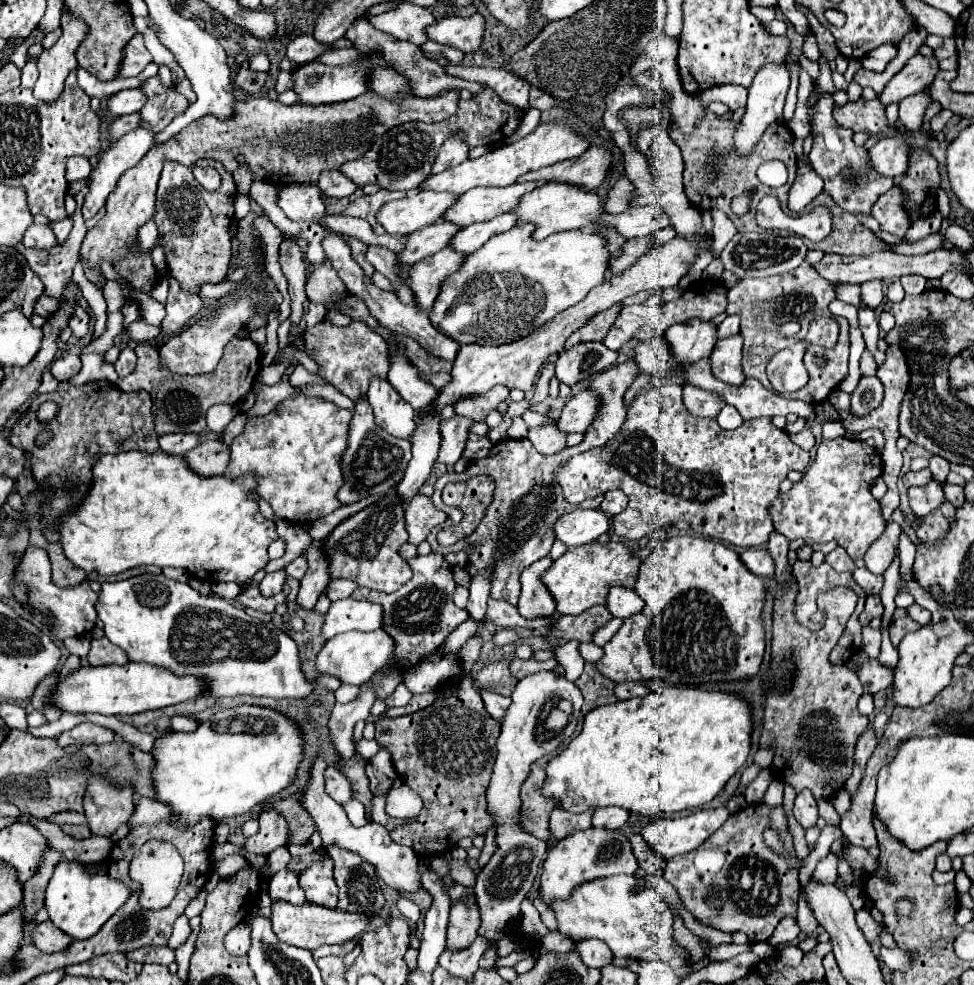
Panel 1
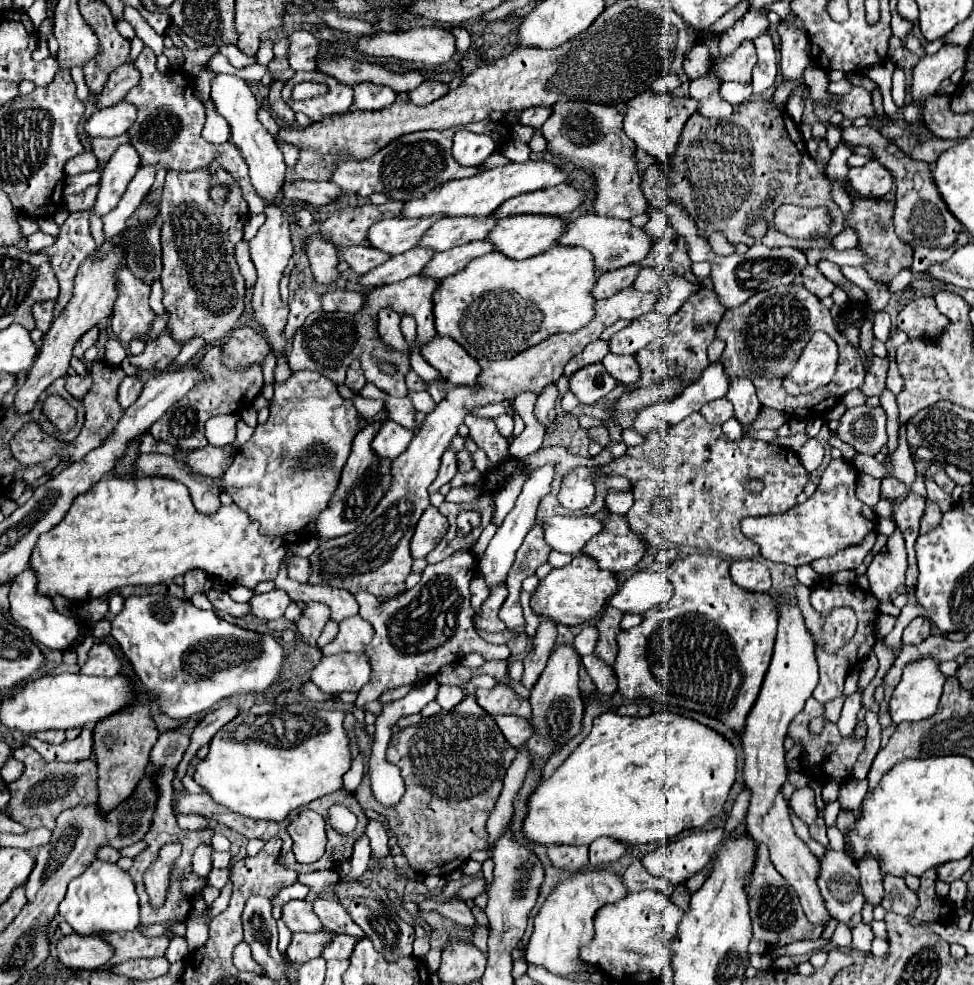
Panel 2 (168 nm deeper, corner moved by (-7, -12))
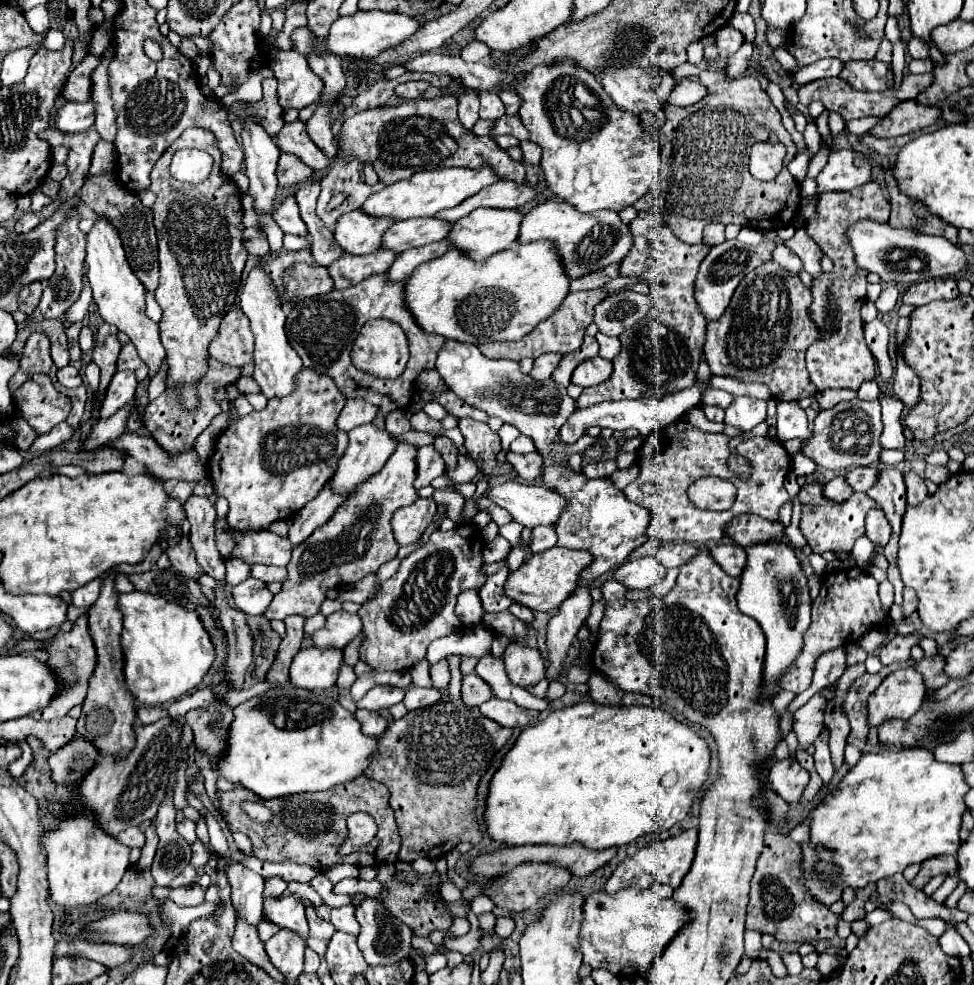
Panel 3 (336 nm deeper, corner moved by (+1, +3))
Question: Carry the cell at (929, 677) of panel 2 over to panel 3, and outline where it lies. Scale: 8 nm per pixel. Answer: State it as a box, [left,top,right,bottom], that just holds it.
[869,665,925,727]

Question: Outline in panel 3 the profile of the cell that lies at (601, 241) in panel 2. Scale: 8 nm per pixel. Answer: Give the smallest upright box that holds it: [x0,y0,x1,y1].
[519,201,631,279]

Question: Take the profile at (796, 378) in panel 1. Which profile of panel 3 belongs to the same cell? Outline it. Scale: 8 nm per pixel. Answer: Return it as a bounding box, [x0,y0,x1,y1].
[805,181,889,391]

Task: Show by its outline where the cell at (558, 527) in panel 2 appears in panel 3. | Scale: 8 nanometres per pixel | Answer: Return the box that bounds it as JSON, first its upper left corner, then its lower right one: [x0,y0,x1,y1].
[489,481,569,529]

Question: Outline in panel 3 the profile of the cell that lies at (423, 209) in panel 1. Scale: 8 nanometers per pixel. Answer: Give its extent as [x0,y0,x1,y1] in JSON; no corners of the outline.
[335,211,395,255]

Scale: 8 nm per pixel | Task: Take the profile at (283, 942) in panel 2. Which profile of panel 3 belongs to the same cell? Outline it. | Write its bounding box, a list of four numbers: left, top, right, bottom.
[256,920,280,942]

